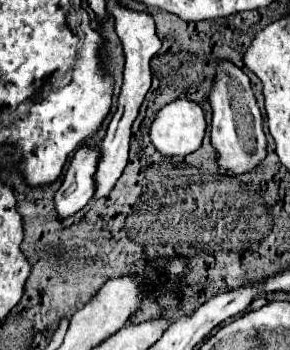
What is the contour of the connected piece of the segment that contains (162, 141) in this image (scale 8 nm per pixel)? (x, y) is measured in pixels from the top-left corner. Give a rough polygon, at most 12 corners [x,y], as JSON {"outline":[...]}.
{"outline":[[189,100],[161,108],[151,142],[167,156],[201,148],[207,122]]}

